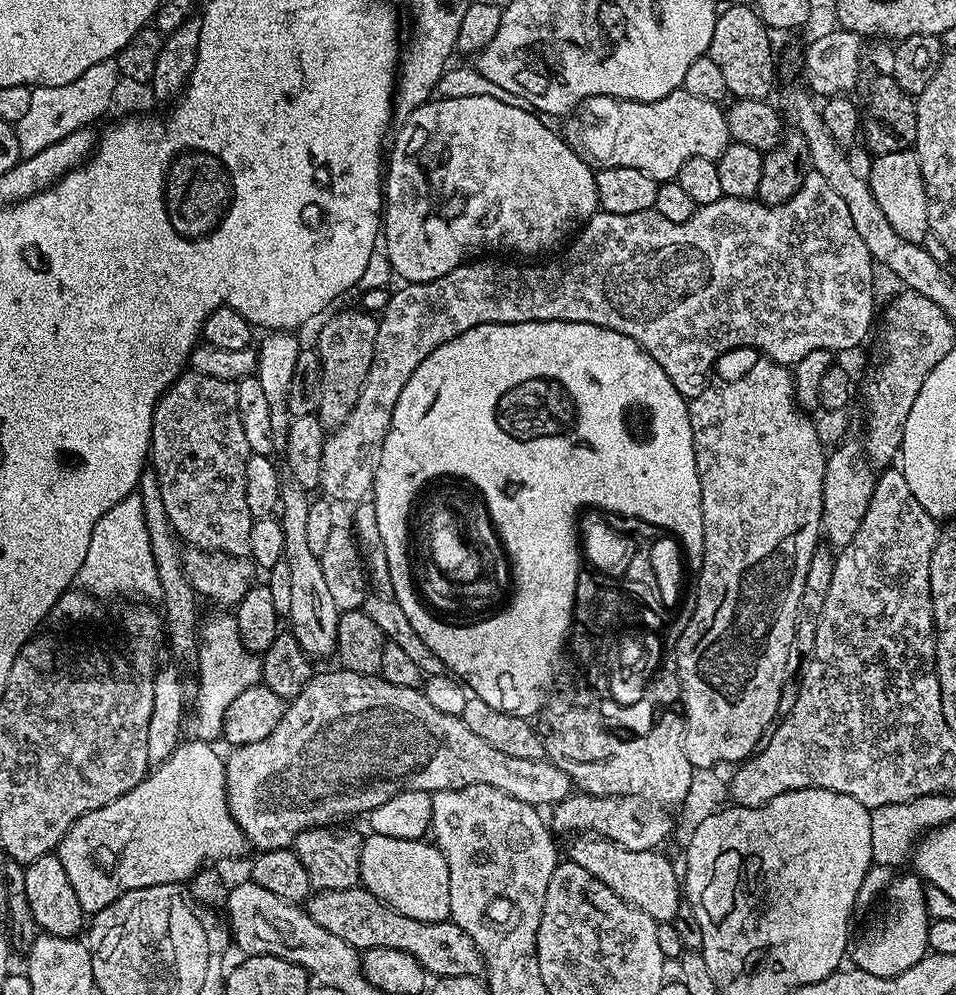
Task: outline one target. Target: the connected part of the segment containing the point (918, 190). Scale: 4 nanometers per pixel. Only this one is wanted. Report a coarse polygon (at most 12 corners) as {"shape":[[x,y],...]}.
{"shape":[[915,151],[871,161],[866,172],[886,222],[911,244],[930,232]]}

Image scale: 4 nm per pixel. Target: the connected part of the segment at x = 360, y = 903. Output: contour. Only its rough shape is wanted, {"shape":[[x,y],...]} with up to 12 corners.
{"shape":[[363,886],[320,890],[306,911],[351,948],[410,954],[433,977],[480,976],[451,919],[418,922]]}

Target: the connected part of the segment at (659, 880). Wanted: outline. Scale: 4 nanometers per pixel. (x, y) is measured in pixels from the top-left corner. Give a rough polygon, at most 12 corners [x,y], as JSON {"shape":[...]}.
{"shape":[[580,834],[567,859],[618,898],[672,922],[678,868],[660,850]]}

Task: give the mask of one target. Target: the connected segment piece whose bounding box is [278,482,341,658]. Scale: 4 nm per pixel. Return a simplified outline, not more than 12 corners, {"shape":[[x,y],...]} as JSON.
{"shape":[[281,483],[292,636],[309,658],[336,650],[341,611],[306,542],[309,493]]}

